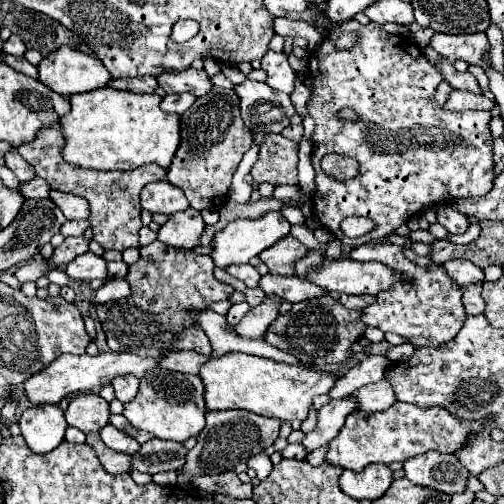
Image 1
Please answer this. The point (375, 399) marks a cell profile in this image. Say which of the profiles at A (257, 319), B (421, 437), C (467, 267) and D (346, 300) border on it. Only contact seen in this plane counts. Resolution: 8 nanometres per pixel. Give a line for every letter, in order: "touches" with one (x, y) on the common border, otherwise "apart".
A: apart
B: touches (376, 411)
C: apart
D: apart

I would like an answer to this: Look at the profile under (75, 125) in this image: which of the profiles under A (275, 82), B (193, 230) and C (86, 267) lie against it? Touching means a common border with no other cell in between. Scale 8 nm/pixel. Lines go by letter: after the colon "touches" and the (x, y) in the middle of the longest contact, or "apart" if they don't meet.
A: apart
B: apart
C: apart

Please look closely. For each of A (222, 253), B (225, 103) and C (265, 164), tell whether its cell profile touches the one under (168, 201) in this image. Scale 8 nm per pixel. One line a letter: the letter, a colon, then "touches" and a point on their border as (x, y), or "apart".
A: apart
B: touches (180, 188)
C: apart

